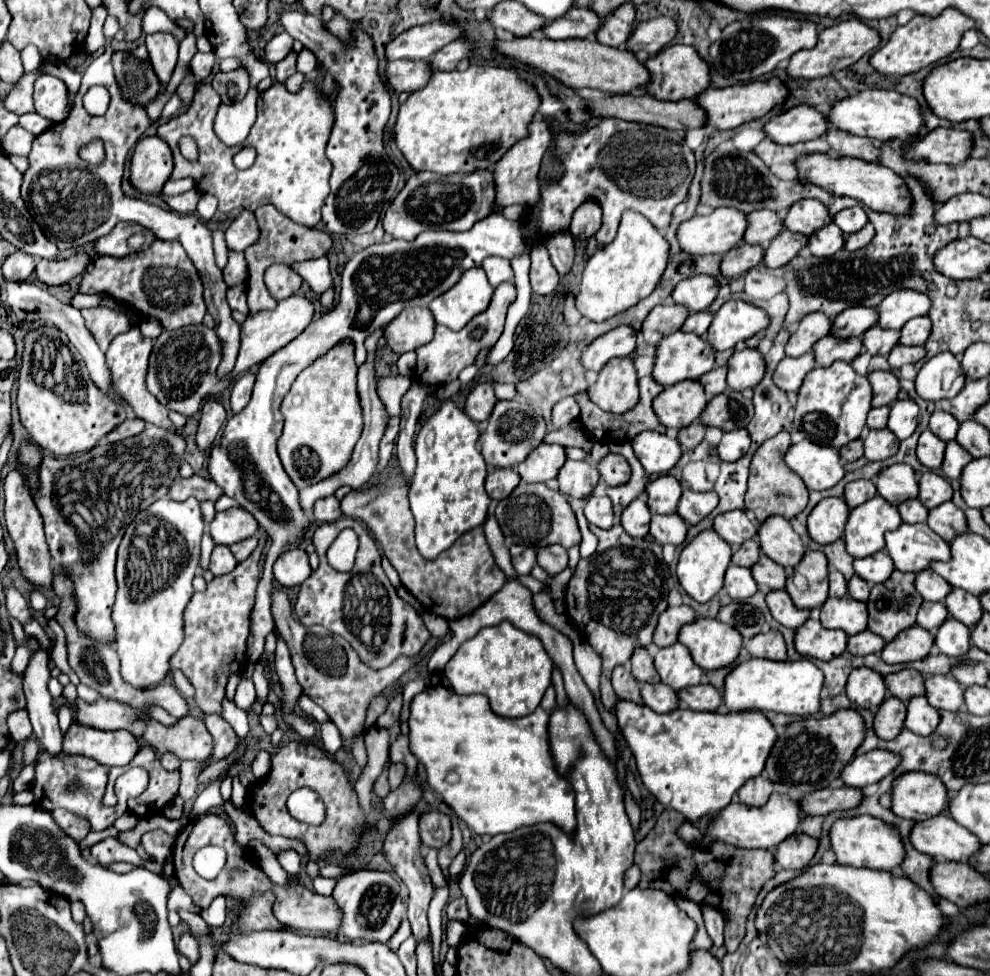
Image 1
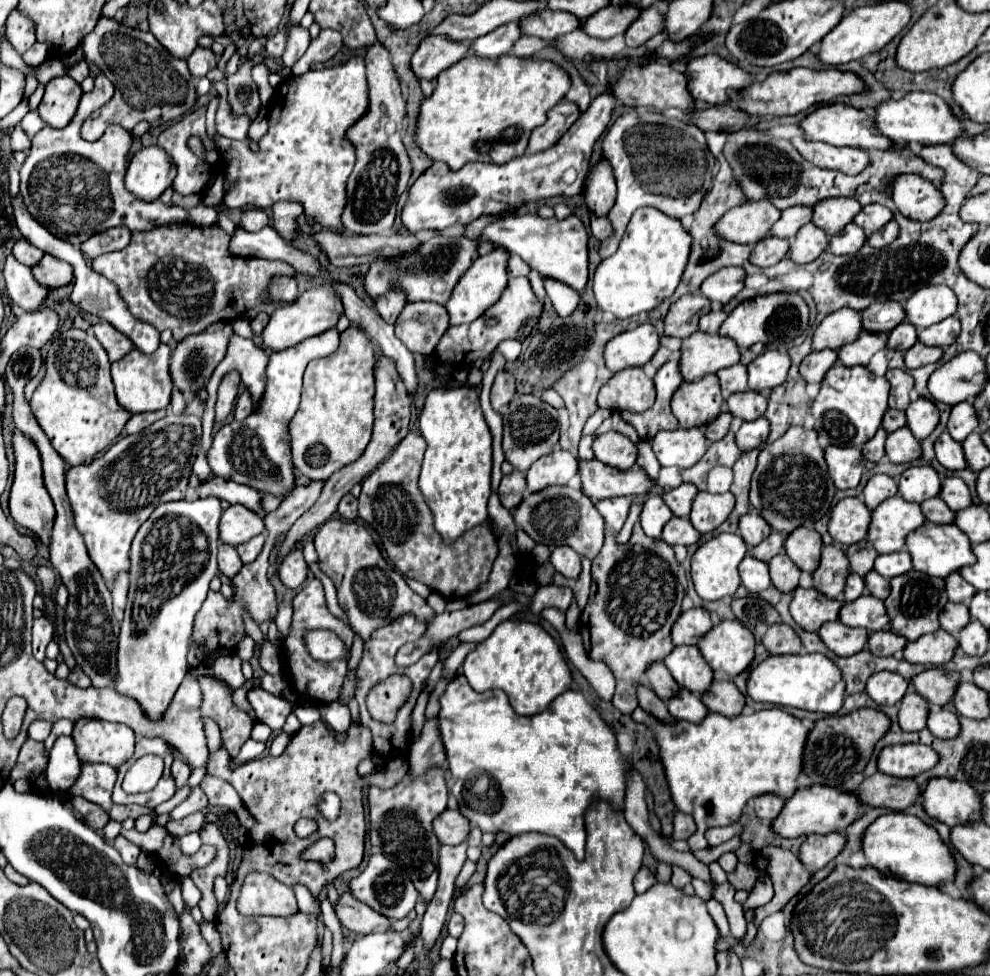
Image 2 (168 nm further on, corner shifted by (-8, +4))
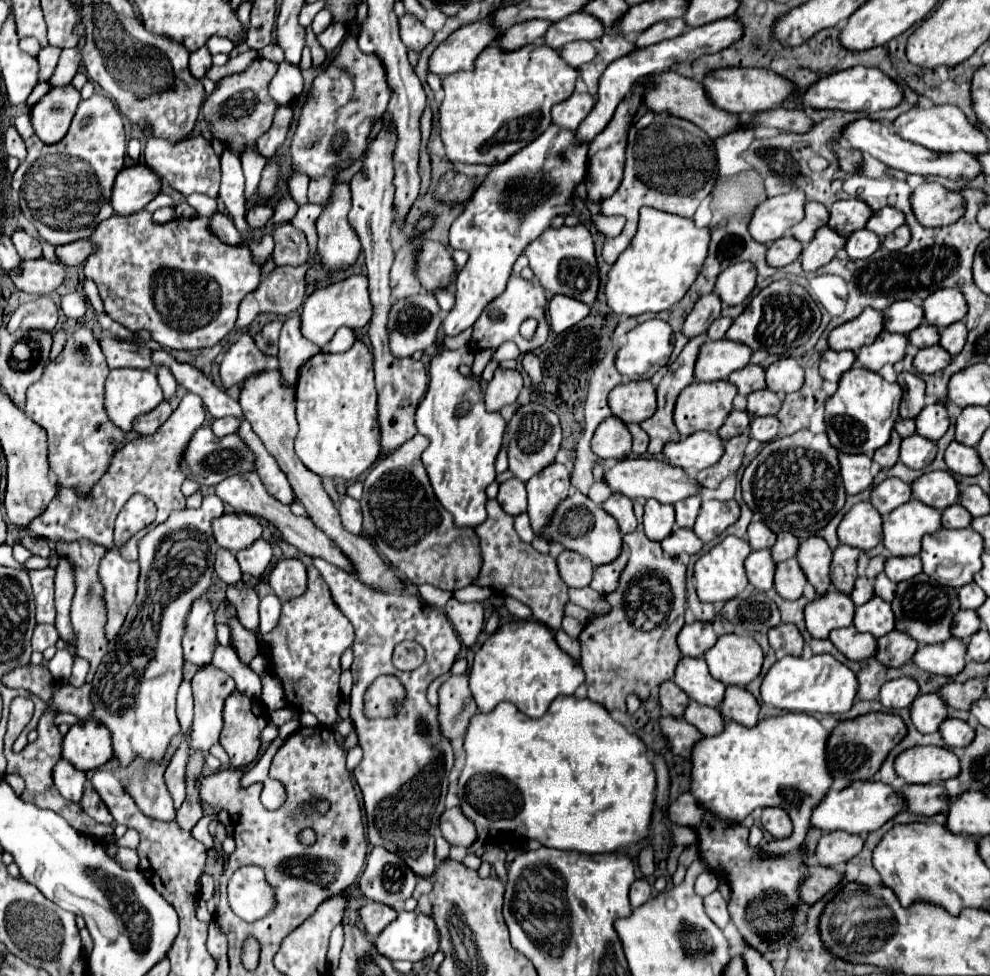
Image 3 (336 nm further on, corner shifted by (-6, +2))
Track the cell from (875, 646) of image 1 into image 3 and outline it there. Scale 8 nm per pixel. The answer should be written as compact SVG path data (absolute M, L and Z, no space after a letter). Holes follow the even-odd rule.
M894 629L888 635L878 639L876 659L886 667L902 667L906 661L914 657L916 649L918 649L918 643L910 635Z

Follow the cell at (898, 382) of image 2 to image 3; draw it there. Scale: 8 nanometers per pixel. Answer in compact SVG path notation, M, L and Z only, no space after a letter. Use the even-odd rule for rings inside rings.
M900 373L898 383L906 391L906 407L900 407L902 419L914 419L924 409L924 381L916 373Z

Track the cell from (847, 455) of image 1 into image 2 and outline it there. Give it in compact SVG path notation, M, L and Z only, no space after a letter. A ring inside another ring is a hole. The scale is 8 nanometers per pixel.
M878 429L876 435L870 441L864 443L864 447L862 447L864 459L876 463L876 461L880 461L884 457L884 437L886 437L886 431L884 429Z

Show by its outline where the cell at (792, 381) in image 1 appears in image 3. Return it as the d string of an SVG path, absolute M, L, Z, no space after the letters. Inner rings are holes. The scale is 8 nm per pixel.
M826 351L820 361L820 375L826 381L838 383L840 377L854 365L856 353L854 351Z

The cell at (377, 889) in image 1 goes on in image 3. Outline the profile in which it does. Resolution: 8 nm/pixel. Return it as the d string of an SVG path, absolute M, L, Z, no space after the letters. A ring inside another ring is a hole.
M374 847L360 877L360 891L370 901L394 907L398 901L412 897L416 881L416 873L410 871L404 859L386 851L384 847Z

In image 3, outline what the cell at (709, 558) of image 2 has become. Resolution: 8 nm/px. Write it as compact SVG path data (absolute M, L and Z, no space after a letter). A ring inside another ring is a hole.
M726 537L716 547L712 547L706 555L702 555L694 567L696 591L698 591L700 601L716 603L716 601L728 601L732 597L738 597L748 585L744 561L750 553L752 553L752 547L748 545L748 541L738 539L738 537Z

